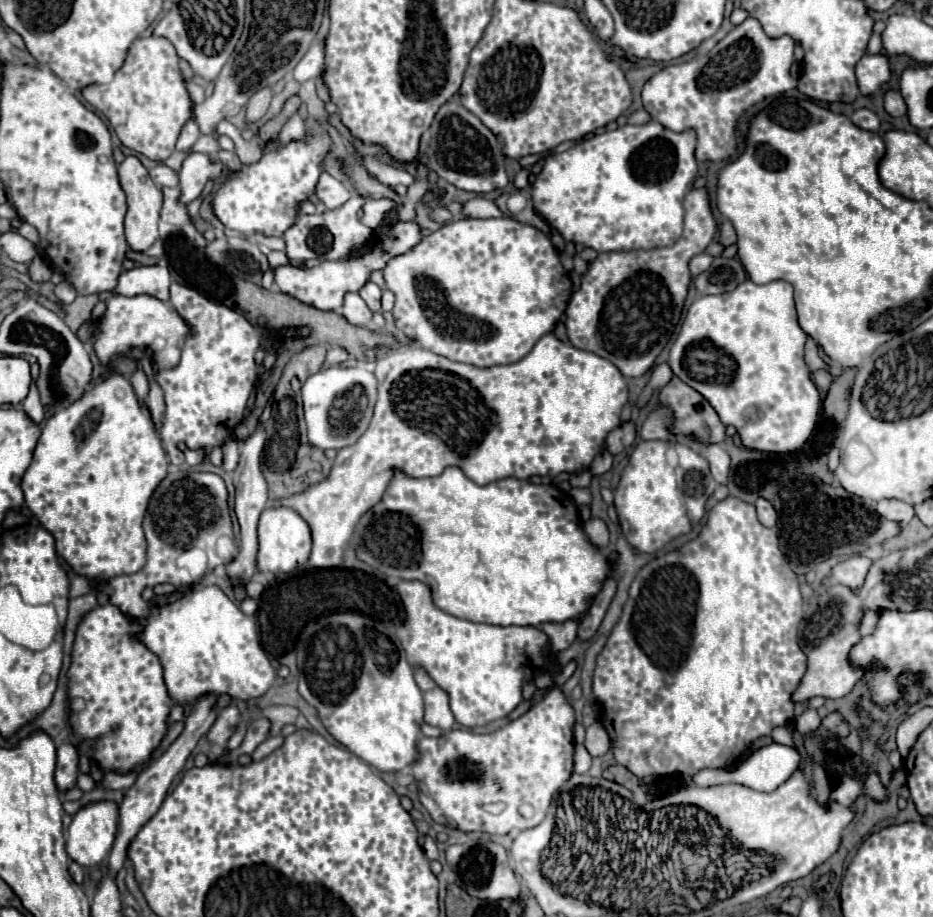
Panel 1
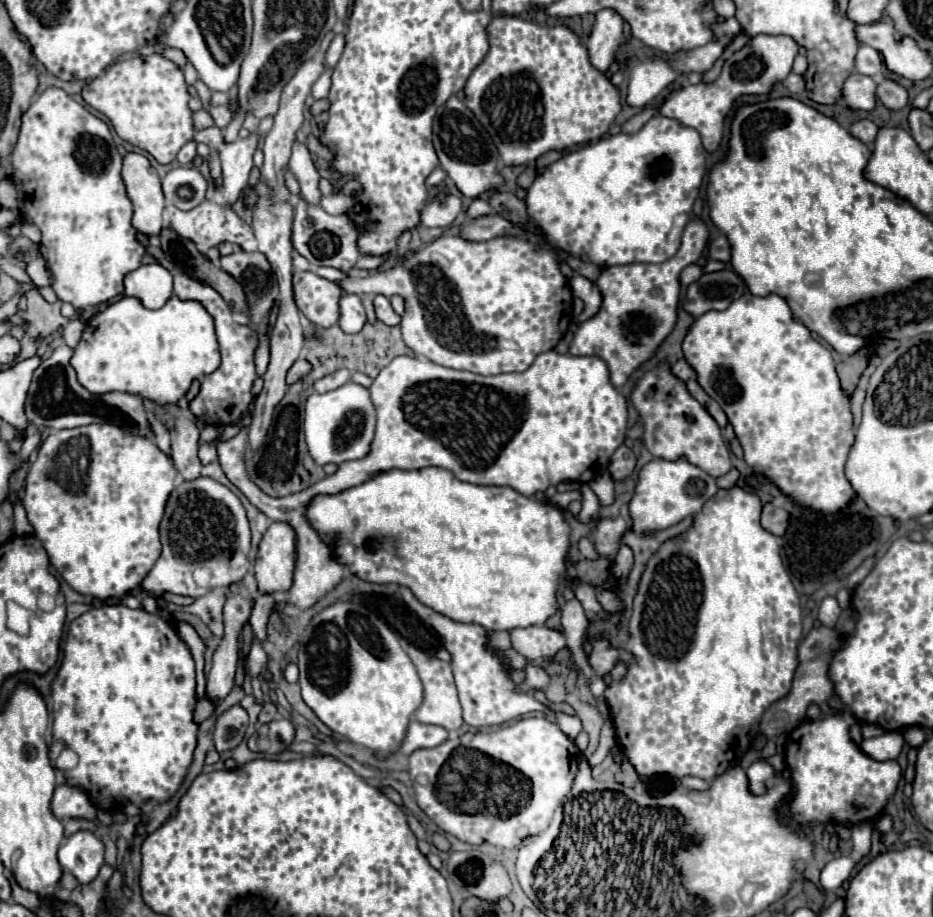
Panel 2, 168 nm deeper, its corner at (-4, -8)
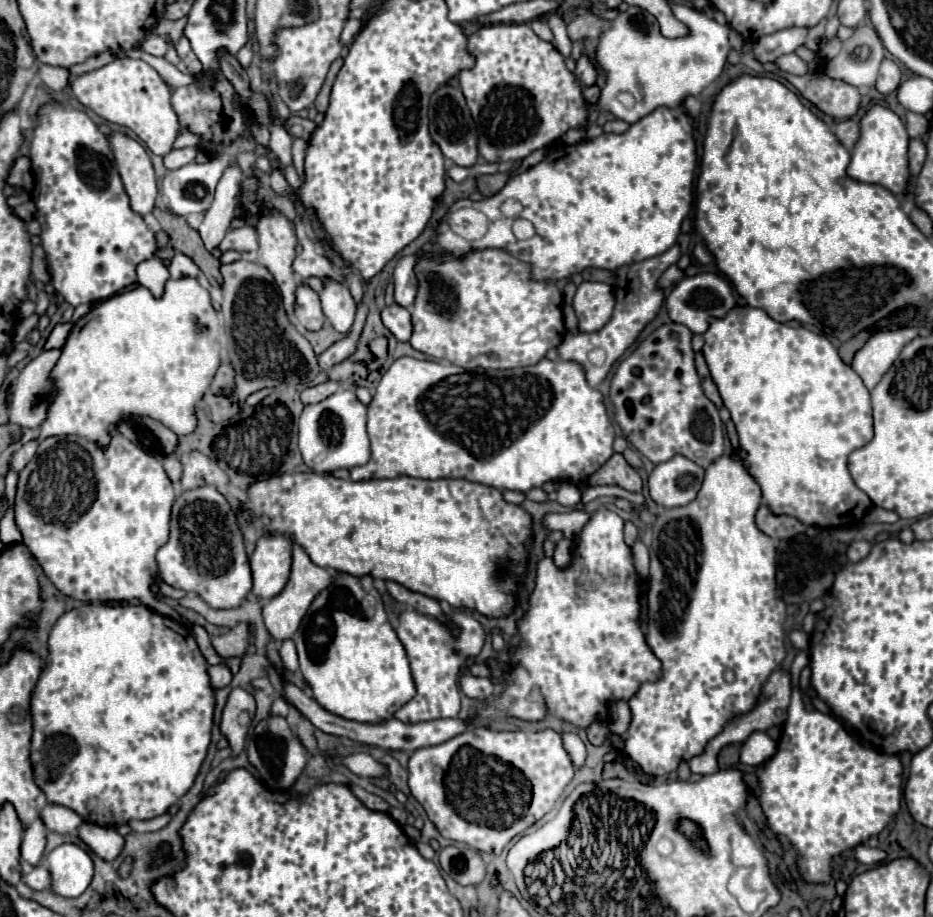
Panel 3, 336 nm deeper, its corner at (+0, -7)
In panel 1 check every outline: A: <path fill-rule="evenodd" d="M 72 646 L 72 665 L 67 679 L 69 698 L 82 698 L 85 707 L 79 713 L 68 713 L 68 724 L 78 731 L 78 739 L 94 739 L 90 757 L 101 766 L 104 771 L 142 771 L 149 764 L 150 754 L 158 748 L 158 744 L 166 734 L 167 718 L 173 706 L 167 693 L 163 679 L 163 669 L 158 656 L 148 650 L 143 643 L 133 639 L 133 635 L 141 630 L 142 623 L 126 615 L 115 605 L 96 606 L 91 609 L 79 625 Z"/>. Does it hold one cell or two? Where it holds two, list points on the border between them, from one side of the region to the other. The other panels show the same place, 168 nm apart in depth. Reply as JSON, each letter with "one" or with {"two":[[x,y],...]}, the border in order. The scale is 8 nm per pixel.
{"A":"one"}

